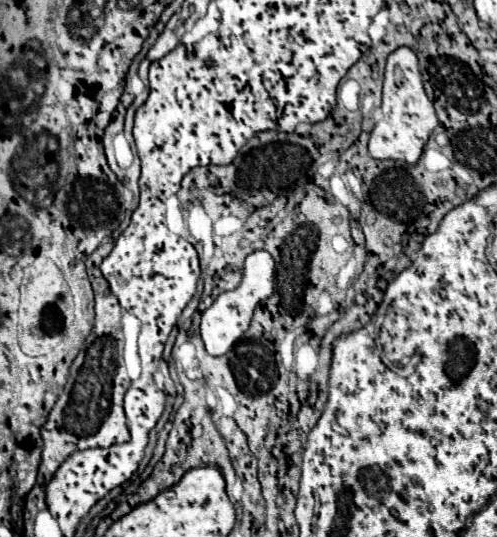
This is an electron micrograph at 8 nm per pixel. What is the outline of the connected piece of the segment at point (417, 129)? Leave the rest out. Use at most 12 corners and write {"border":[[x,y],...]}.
{"border":[[417,57],[387,59],[369,155],[417,165],[439,125]]}

